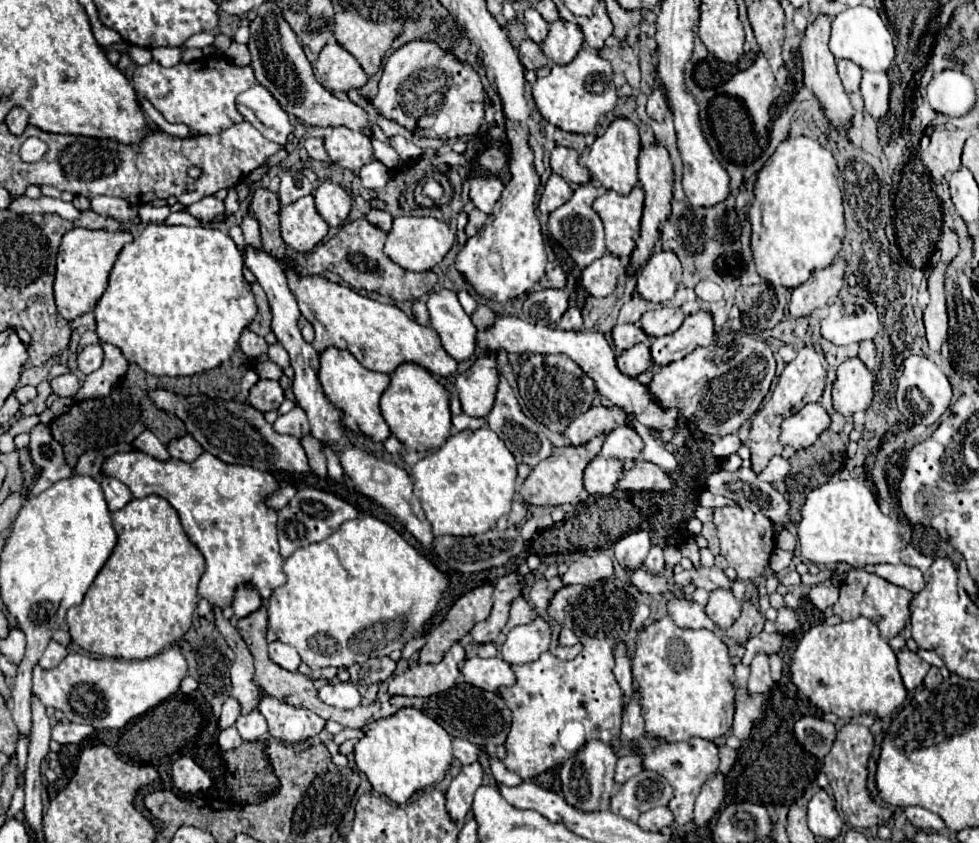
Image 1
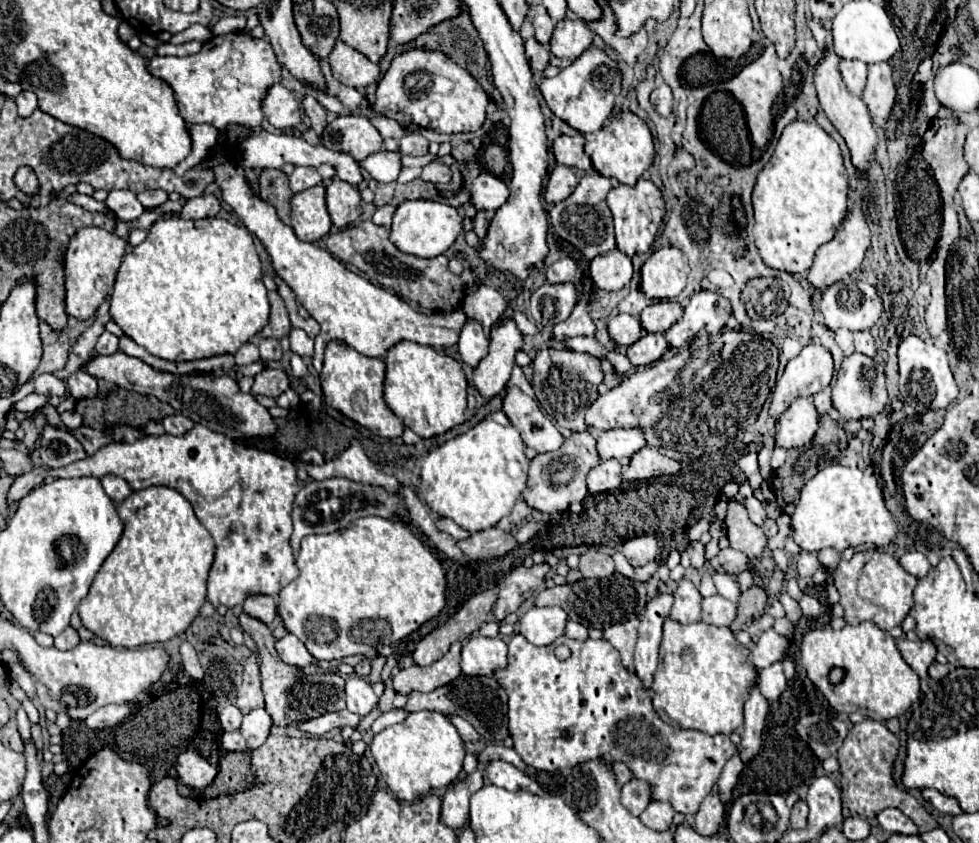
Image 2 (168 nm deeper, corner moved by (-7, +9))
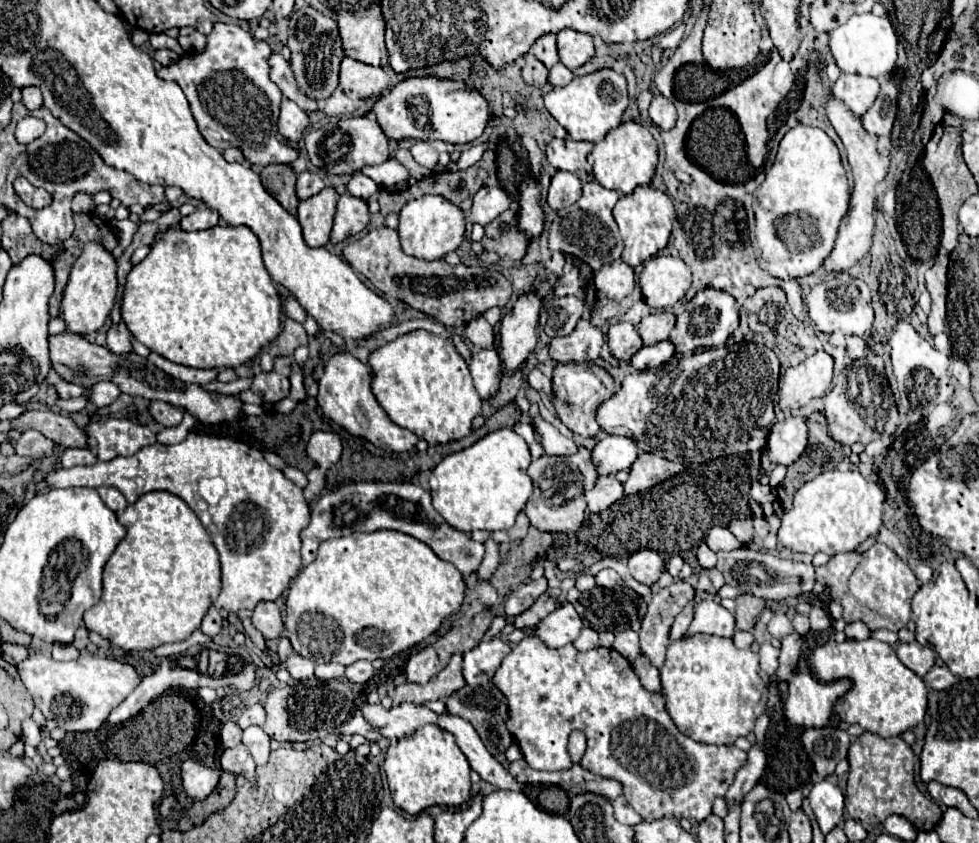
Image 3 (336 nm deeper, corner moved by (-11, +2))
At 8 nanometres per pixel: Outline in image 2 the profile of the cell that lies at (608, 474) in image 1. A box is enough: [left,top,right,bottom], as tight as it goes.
[587,458,621,494]

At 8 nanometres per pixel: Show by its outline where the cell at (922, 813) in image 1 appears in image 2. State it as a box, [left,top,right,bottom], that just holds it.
[921,788,963,816]

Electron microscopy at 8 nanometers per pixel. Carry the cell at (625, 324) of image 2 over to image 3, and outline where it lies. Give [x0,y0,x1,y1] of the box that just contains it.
[607,323,643,361]

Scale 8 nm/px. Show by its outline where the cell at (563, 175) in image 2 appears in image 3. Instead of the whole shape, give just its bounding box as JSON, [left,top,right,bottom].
[547,171,581,209]

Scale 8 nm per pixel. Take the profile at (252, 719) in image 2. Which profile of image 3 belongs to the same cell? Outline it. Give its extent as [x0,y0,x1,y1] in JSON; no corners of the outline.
[243,727,269,765]

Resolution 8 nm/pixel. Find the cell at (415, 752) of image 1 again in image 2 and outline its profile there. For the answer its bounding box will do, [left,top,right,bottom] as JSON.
[369,710,463,800]

